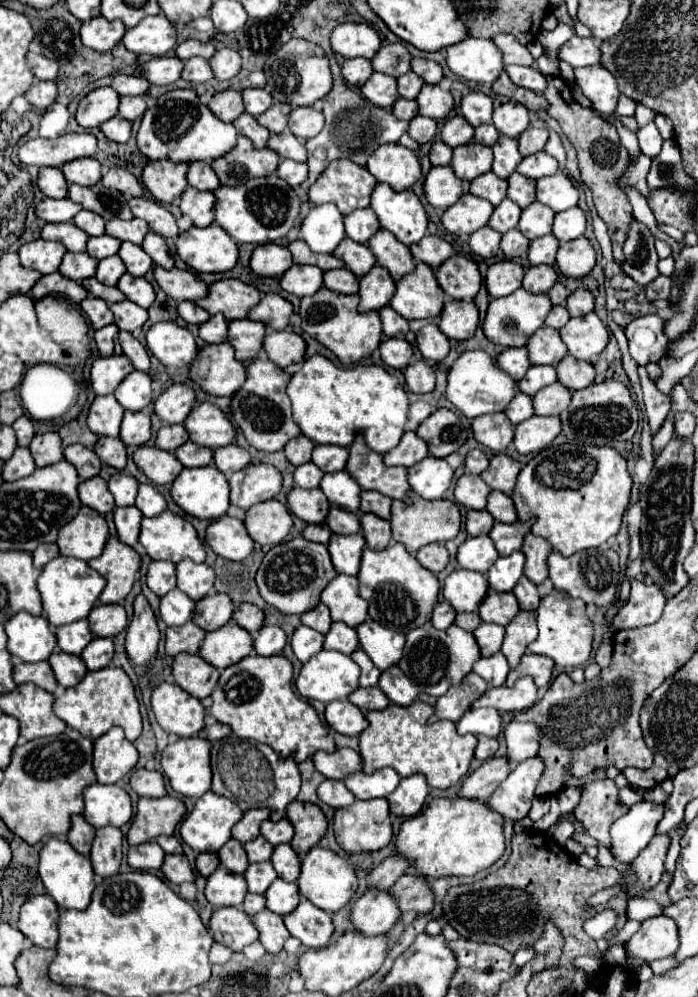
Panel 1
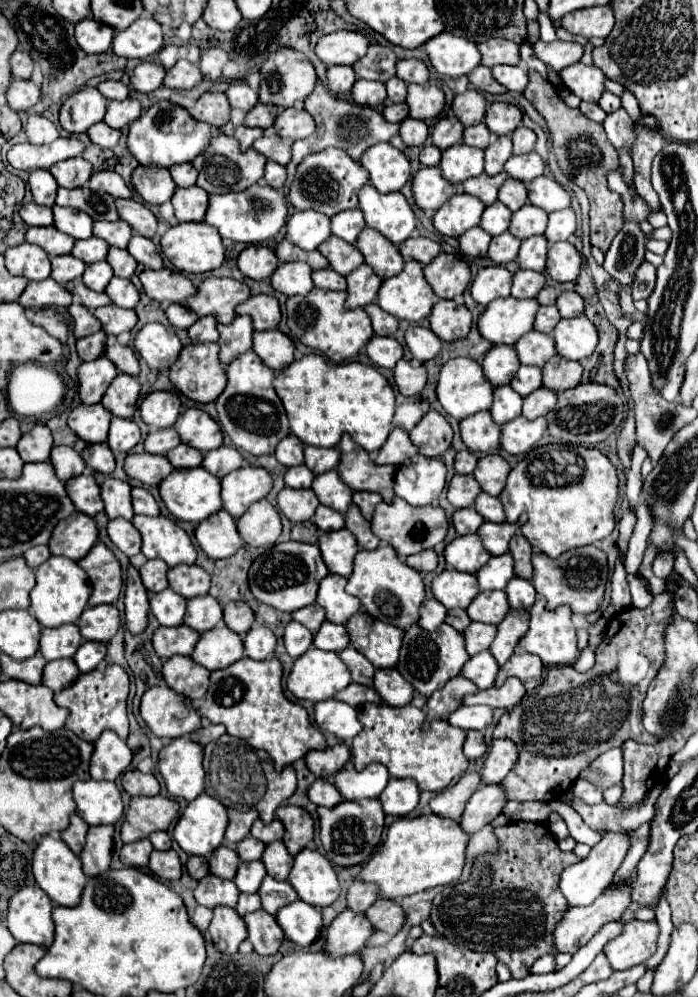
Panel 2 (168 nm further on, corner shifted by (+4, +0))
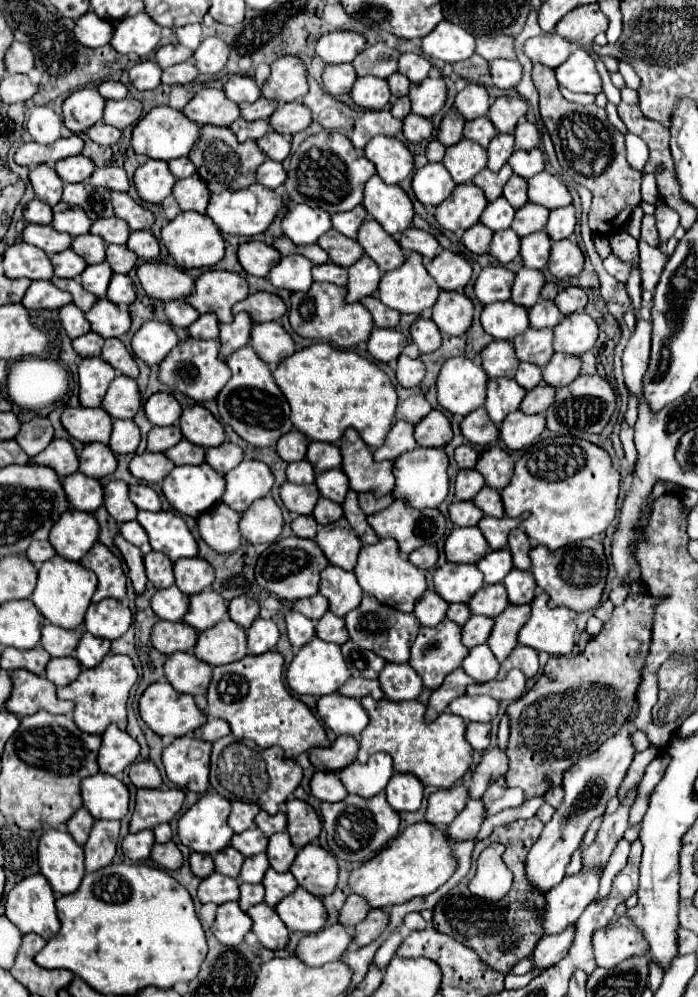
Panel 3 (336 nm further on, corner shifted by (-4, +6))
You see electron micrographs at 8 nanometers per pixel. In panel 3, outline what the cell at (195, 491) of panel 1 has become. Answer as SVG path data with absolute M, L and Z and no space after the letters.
M207 462L199 466L175 466L163 480L163 494L169 504L191 518L199 518L221 502L225 492L223 474Z

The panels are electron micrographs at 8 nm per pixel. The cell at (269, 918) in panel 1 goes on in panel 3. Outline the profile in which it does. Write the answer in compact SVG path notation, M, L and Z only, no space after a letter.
M265 902L253 906L247 910L247 914L253 920L253 932L257 934L259 942L269 950L281 950L289 942L289 930L277 916L273 908L269 908Z

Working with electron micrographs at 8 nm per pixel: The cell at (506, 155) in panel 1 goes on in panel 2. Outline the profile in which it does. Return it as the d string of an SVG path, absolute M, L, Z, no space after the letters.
M499 136L495 138L489 148L485 150L485 172L489 176L495 176L503 170L503 164L511 158L511 138Z

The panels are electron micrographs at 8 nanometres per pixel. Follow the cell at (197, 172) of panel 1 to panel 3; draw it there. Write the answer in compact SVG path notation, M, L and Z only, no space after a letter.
M177 158L177 160L171 160L171 162L169 162L169 170L171 170L173 176L179 178L179 180L197 174L197 168L195 168L195 164L193 164L189 158Z

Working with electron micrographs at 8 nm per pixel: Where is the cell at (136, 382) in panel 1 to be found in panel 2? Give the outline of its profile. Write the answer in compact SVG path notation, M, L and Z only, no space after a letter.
M117 374L107 388L101 404L119 418L131 418L137 410L139 400L139 380L129 374Z

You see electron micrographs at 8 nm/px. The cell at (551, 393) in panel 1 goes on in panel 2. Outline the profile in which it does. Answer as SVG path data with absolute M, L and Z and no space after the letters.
M537 388L533 394L529 394L525 400L523 400L523 416L529 418L529 420L535 420L539 416L545 416L547 412L553 410L557 402L557 396L555 392L551 392L549 388Z

